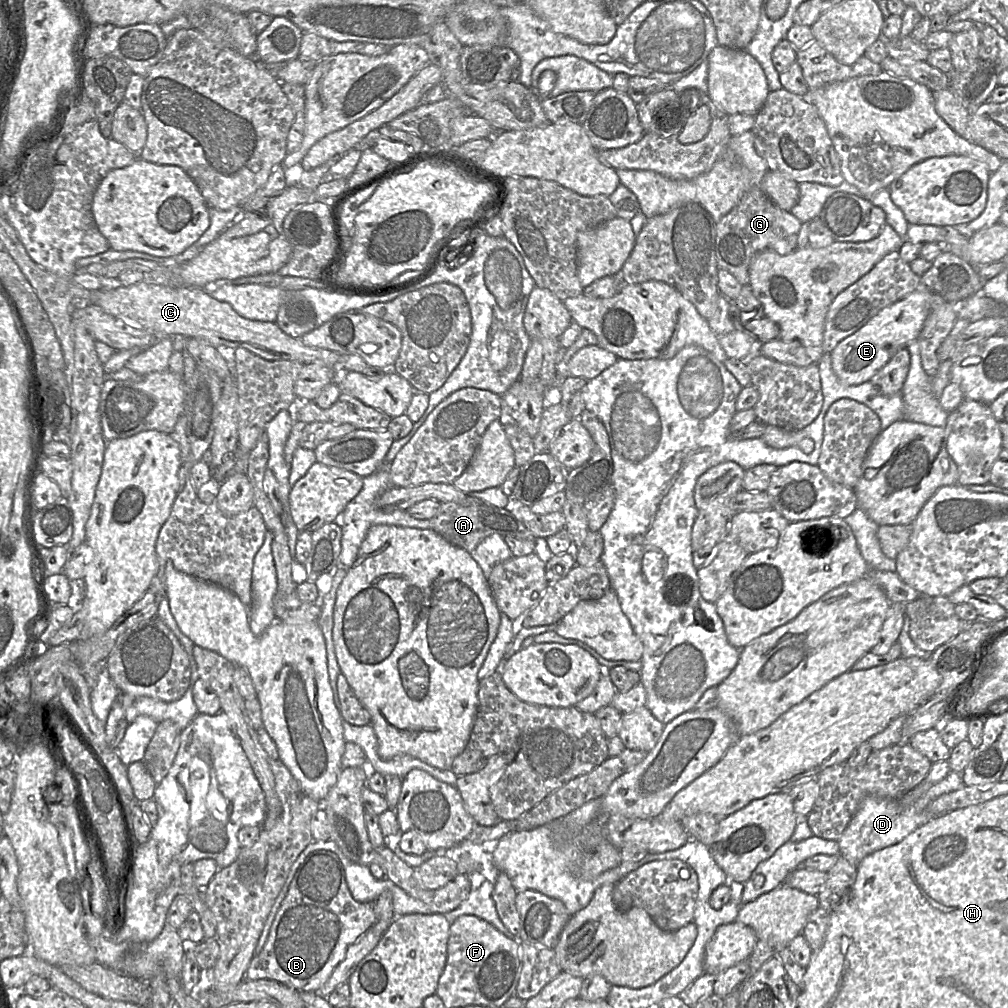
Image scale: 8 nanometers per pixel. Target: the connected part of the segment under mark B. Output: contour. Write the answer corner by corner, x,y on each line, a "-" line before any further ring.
316,851
309,854
301,853
292,865
288,877
290,878
290,885
287,894
275,914
265,944
260,953
255,954
252,958
245,973
244,980
274,980
297,991
315,992
329,979
333,970
345,958
349,946
354,944
374,924
376,919
374,913
375,902
361,903
352,897
346,883
343,864
340,858
330,851

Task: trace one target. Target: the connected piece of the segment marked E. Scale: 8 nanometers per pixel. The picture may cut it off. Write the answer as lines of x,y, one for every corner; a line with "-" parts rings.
919,288
903,299
883,308
865,325
846,337
830,352
832,369
846,385
867,382
893,355
917,339
930,311
945,300
937,293

